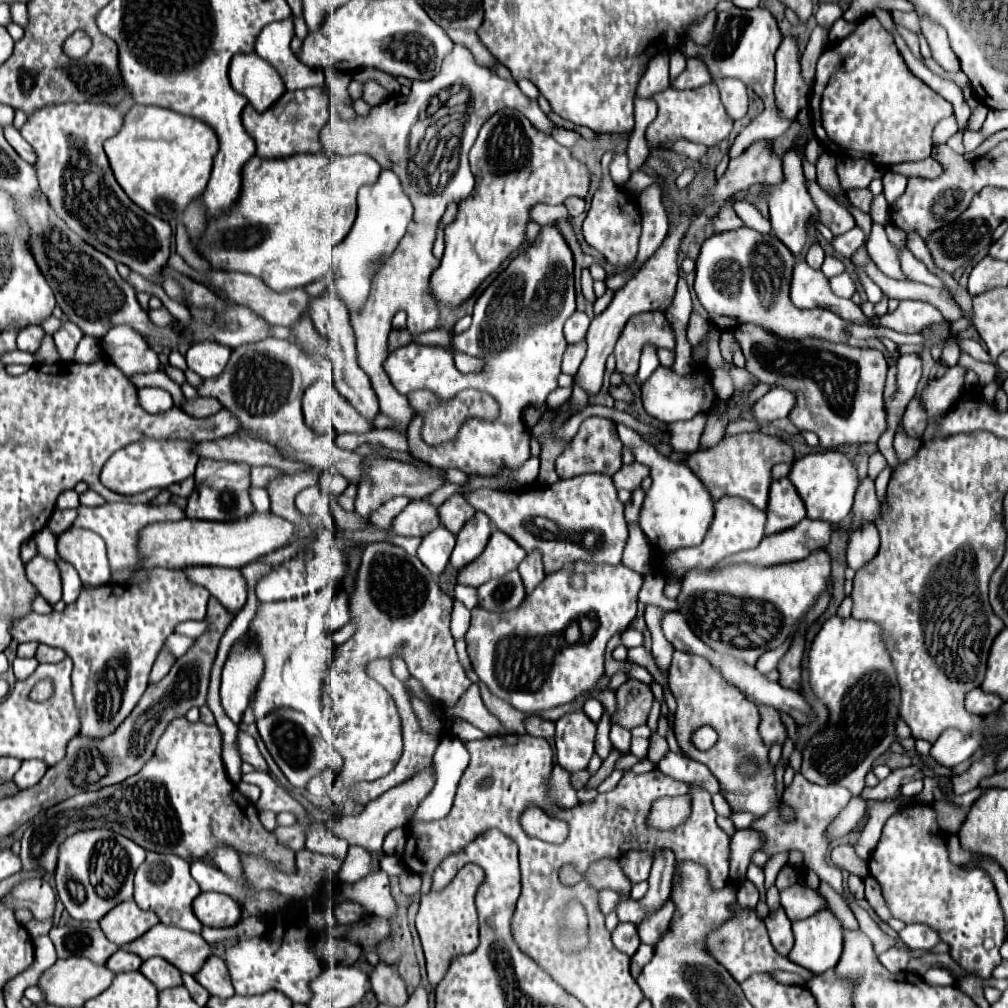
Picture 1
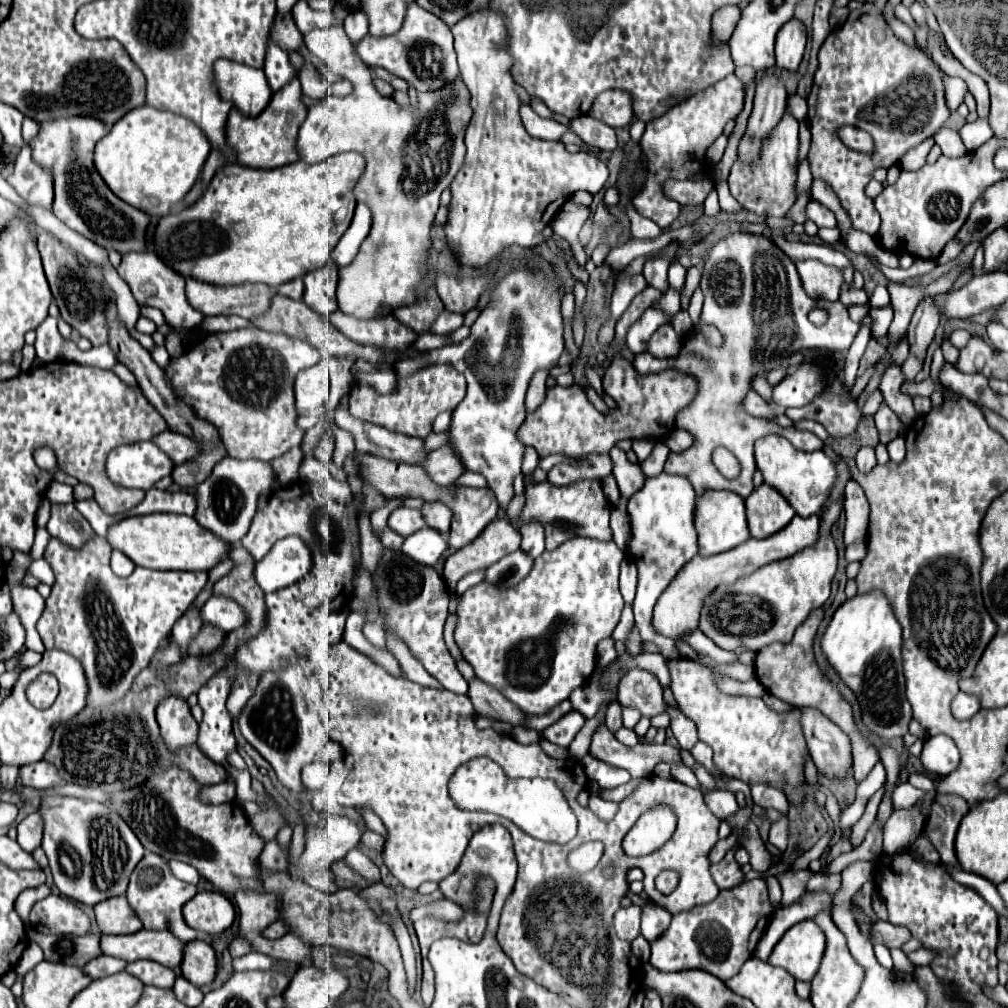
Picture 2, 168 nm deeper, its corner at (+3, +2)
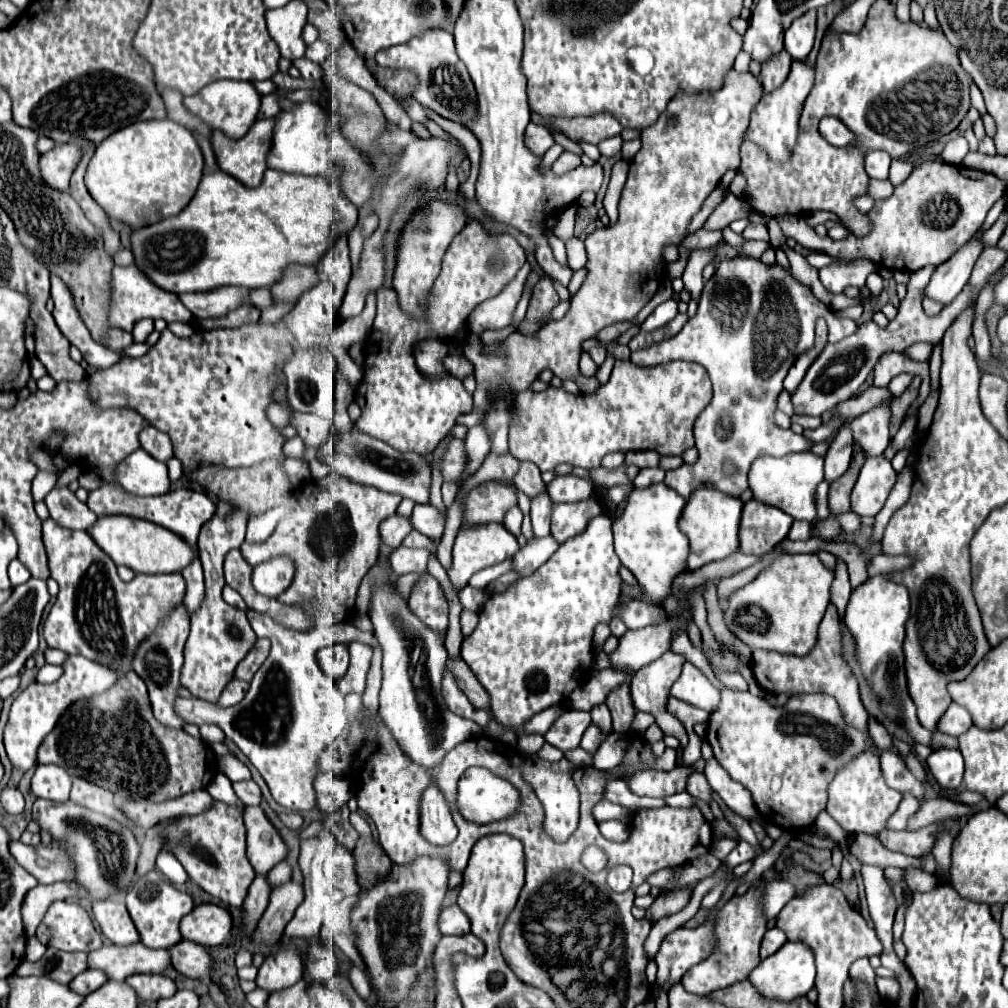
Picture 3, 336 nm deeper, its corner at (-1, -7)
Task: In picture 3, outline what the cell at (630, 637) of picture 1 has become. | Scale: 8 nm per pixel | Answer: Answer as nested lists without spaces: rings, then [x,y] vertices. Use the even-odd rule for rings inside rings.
[[[657,483],[645,489],[633,489],[625,509],[613,521],[615,553],[619,555],[621,565],[625,565],[635,575],[639,585],[649,593],[655,605],[661,605],[663,599],[671,595],[675,575],[687,569],[689,543],[677,525],[685,503],[687,501],[677,491],[665,483]]]

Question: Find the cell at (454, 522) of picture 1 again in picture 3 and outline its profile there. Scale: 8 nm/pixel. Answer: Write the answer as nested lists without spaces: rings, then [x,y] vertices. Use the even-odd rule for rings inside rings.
[[[415,505],[411,513],[411,525],[413,529],[421,531],[433,541],[439,541],[445,531],[445,519],[439,515],[439,511],[433,505]]]

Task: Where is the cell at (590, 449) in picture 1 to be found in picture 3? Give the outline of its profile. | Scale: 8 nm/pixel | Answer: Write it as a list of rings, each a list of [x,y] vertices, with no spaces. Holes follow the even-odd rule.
[[[573,475],[557,477],[549,483],[549,495],[553,503],[577,503],[591,497],[591,493],[593,493],[591,483]]]

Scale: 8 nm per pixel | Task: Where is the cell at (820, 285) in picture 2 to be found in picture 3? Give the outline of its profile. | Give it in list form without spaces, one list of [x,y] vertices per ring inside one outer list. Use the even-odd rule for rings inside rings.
[[[855,259],[847,263],[831,263],[819,269],[819,279],[823,287],[831,293],[841,293],[847,285],[863,287],[865,279],[871,271],[877,271],[879,267],[871,259]]]

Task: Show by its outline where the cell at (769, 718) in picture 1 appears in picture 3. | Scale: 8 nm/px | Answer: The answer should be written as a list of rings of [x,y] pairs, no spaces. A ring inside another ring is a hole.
[[[733,689],[721,691],[721,703],[709,717],[707,741],[731,779],[751,791],[759,817],[783,831],[809,829],[827,805],[827,787],[835,777],[835,771],[855,755],[867,751],[867,743],[873,743],[869,733],[863,735],[863,731],[855,731],[855,727],[847,727],[847,723],[841,725],[839,705],[829,695],[795,695],[783,707],[773,707],[763,697]]]

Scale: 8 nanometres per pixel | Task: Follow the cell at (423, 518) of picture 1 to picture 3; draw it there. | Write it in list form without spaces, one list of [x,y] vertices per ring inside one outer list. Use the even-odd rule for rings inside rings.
[[[393,515],[391,519],[385,519],[381,525],[379,525],[379,537],[383,539],[385,545],[389,545],[391,549],[399,547],[401,541],[407,537],[407,533],[411,533],[411,523],[407,517],[401,517],[401,515]]]

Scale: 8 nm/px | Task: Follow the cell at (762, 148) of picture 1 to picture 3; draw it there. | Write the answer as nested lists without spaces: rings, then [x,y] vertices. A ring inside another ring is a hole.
[[[781,51],[779,55],[775,55],[775,59],[769,59],[767,63],[761,65],[761,83],[765,93],[773,91],[785,81],[785,77],[789,75],[789,67],[791,67],[791,55],[787,55],[787,51]]]

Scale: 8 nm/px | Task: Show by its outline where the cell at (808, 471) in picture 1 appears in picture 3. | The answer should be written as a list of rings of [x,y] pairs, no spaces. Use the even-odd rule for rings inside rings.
[[[789,453],[785,457],[759,457],[749,471],[749,489],[753,489],[753,497],[761,503],[773,505],[793,519],[815,521],[815,487],[823,481],[823,457],[813,453]]]

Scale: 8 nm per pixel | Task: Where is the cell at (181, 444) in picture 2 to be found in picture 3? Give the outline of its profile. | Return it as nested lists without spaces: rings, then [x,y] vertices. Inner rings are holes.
[[[151,425],[139,433],[139,443],[141,443],[141,449],[145,449],[151,457],[155,457],[159,461],[167,461],[173,457],[171,439],[163,431],[159,431]]]

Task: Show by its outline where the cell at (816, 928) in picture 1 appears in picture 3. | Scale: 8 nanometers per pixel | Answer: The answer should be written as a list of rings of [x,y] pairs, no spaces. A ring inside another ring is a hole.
[[[785,943],[777,953],[763,959],[755,971],[747,977],[749,983],[759,991],[765,999],[779,999],[779,1001],[791,1001],[797,997],[807,995],[807,991],[815,985],[815,959],[809,947],[803,943]]]

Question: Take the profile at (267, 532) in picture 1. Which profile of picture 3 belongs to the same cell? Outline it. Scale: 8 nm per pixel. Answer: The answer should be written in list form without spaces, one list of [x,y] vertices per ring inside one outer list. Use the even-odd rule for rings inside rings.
[[[127,515],[97,517],[97,521],[91,525],[91,531],[87,533],[117,565],[125,565],[135,573],[179,573],[197,557],[197,551],[191,545],[187,545],[179,535],[159,525]]]

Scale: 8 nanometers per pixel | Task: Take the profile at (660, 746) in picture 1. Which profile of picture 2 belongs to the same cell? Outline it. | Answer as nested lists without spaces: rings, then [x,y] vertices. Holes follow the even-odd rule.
[[[679,762],[677,766],[671,766],[671,776],[673,776],[675,780],[679,780],[679,782],[687,784],[687,786],[693,786],[693,788],[697,788],[697,786],[699,786],[699,782],[697,782],[695,774],[693,774],[693,772],[683,764],[683,762]]]

